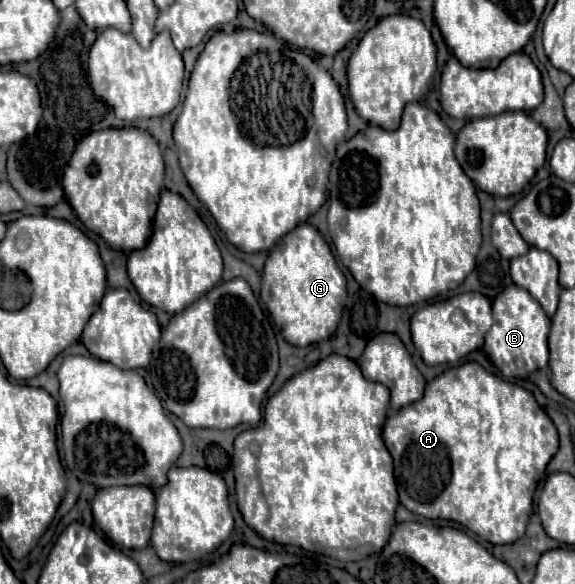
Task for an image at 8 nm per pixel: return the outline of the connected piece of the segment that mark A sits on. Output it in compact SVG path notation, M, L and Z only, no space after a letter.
M464 362L460 366L448 368L444 374L436 376L434 380L430 380L426 384L426 392L420 400L400 408L398 412L390 414L386 424L384 424L384 432L382 438L386 442L386 448L390 450L392 458L394 458L394 476L396 476L396 484L398 484L398 496L400 502L412 510L414 514L420 514L424 518L444 518L444 520L454 520L462 526L466 526L468 530L472 530L474 534L478 534L480 538L492 542L492 544L510 544L516 542L518 538L524 536L526 524L528 524L528 516L532 514L532 496L534 490L538 486L538 482L546 476L546 464L550 462L550 458L556 454L558 450L558 432L556 426L552 424L552 420L548 418L548 414L538 406L538 402L534 400L532 392L528 392L526 388L512 384L488 370L484 370L478 362Z

